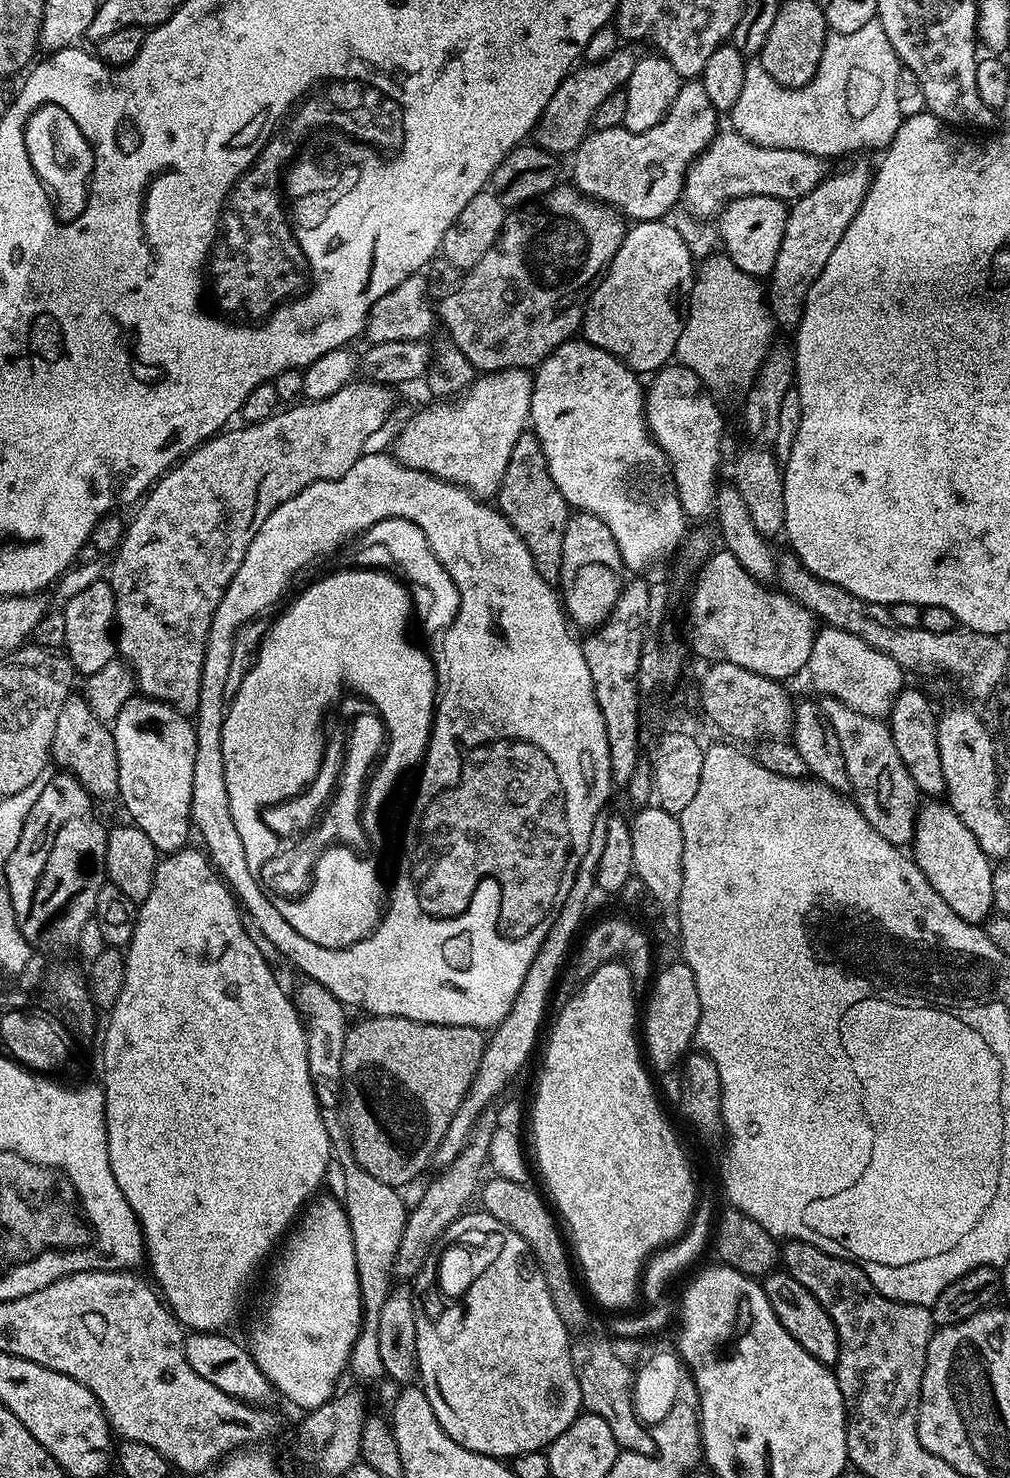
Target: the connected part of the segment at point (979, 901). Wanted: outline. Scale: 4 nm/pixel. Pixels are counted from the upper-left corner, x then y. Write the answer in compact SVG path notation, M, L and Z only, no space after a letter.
M932 798L919 805L916 813L916 835L910 845L911 855L922 870L922 874L938 890L938 898L971 924L980 924L993 915L992 895L990 894L990 878L993 861L978 846L974 834L966 830L962 818L954 814L954 810L940 798Z

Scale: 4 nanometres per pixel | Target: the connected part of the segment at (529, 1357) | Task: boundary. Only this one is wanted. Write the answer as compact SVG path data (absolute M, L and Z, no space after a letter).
M465 1211L441 1234L414 1282L432 1282L432 1278L440 1278L440 1270L427 1266L440 1266L442 1258L450 1250L462 1250L462 1258L464 1250L478 1252L476 1258L486 1258L482 1260L482 1266L490 1264L494 1266L494 1272L500 1272L494 1276L498 1280L494 1310L480 1310L482 1314L474 1314L472 1310L468 1314L460 1312L458 1326L450 1324L444 1332L422 1332L424 1328L418 1328L418 1383L426 1398L430 1398L430 1406L434 1406L434 1418L438 1418L442 1430L446 1430L458 1446L466 1446L466 1450L474 1450L478 1454L511 1458L547 1449L558 1434L573 1424L582 1412L580 1387L572 1365L570 1330L562 1318L558 1318L558 1310L554 1310L554 1298L550 1298L550 1290L546 1290L546 1278L536 1255L517 1232L510 1230L510 1226L489 1212L472 1211Z

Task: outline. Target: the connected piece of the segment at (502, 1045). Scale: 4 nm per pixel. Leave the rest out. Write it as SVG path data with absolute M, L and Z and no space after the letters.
M597 822L590 830L590 842L586 846L586 854L582 854L582 862L574 874L574 886L570 886L566 894L566 902L562 902L562 910L558 910L554 926L550 926L542 946L538 946L538 954L534 954L534 962L530 962L530 970L526 970L526 978L522 978L522 990L518 990L504 1021L491 1029L487 1037L482 1062L478 1062L478 1070L474 1074L474 1082L470 1082L470 1090L466 1090L466 1098L462 1098L462 1106L454 1110L454 1118L450 1118L450 1126L446 1126L446 1134L442 1134L442 1142L438 1142L438 1150L432 1156L433 1169L439 1170L450 1166L450 1162L458 1158L462 1146L466 1146L470 1138L470 1130L476 1119L488 1108L493 1107L492 1099L523 1070L524 1063L531 1058L532 1051L536 1048L536 1039L540 1036L540 1023L544 1020L548 999L552 996L552 987L560 976L560 967L568 956L568 947L571 946L572 939L574 944L581 931L580 923L584 920L584 914L589 911L588 895L596 887L598 858L602 858L602 850L605 847L606 830L603 823Z

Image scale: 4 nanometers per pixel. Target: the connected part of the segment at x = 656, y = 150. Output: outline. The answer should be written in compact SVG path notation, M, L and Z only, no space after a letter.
M696 78L685 79L665 120L658 126L652 126L650 130L640 132L628 131L623 125L589 131L572 156L574 159L573 185L584 195L615 208L631 221L640 223L661 220L669 215L668 212L674 203L679 203L683 195L684 178L688 167L705 152L715 138L718 131L716 119L718 119L718 113L714 102L710 102L710 97L706 95L704 83Z

